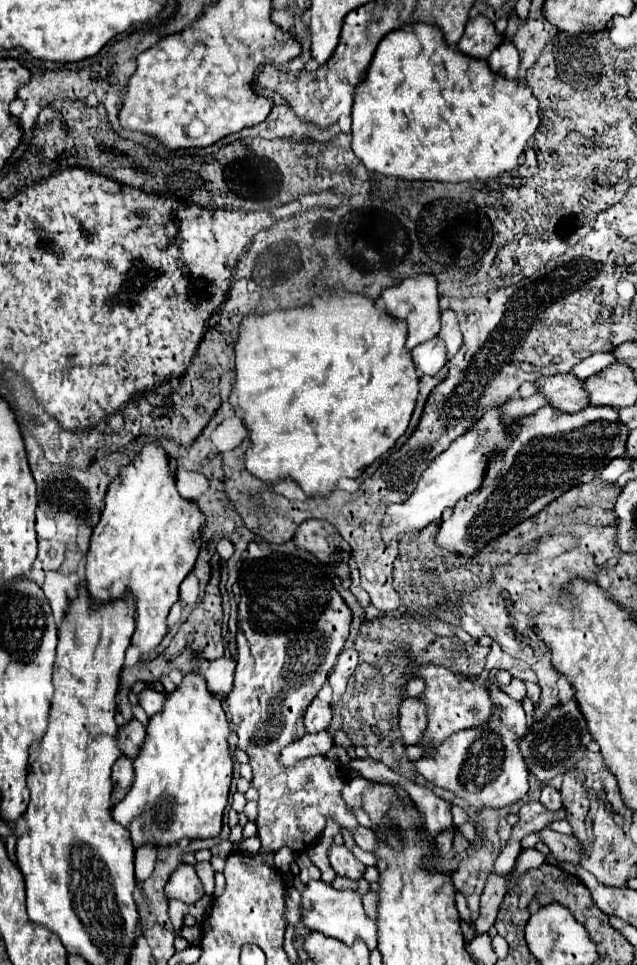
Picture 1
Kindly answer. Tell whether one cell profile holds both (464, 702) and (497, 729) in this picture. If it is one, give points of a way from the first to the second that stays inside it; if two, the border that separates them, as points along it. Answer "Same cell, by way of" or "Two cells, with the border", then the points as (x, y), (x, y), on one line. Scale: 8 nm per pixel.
Two cells, with the border (437, 751), (456, 732), (469, 731), (470, 728), (485, 726), (493, 719), (493, 715), (497, 711), (497, 703), (486, 688)

